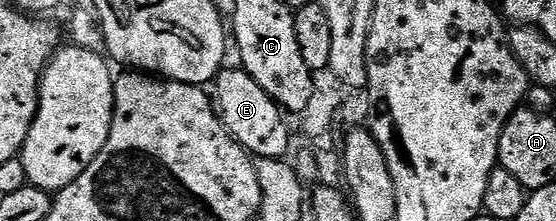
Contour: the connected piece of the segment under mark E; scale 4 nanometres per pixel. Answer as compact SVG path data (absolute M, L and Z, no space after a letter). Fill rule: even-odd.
M223 67L212 81L212 99L222 125L232 134L251 157L263 160L277 160L287 155L290 148L290 128L286 125L287 117L262 87L241 67Z

